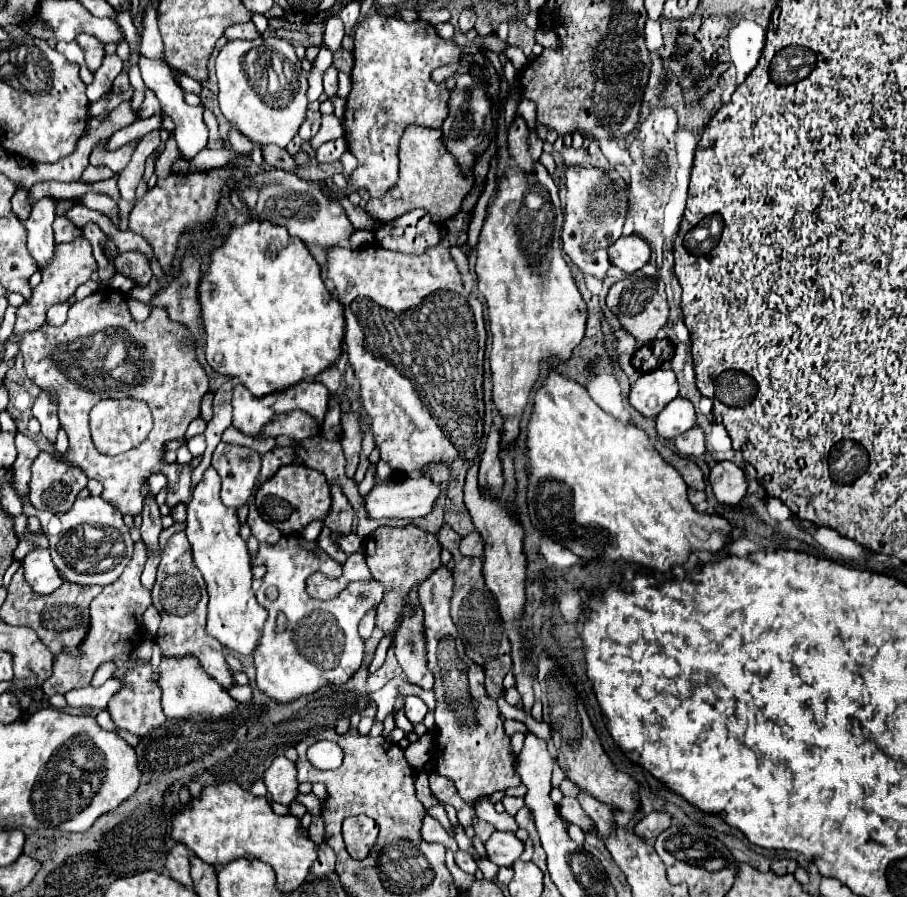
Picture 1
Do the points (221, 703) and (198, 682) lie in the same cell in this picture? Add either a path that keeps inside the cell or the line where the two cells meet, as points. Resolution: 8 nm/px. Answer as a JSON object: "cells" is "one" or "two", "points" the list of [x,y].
{"cells":"one","points":[[205,697]]}

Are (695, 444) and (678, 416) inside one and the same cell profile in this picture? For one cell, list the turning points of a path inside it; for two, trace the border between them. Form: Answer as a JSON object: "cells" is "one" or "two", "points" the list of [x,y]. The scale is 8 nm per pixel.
{"cells":"two","points":[[672,442],[674,438],[677,438],[679,435],[682,435],[683,433],[685,433],[685,431],[689,431],[691,427],[694,427],[696,425]]}

